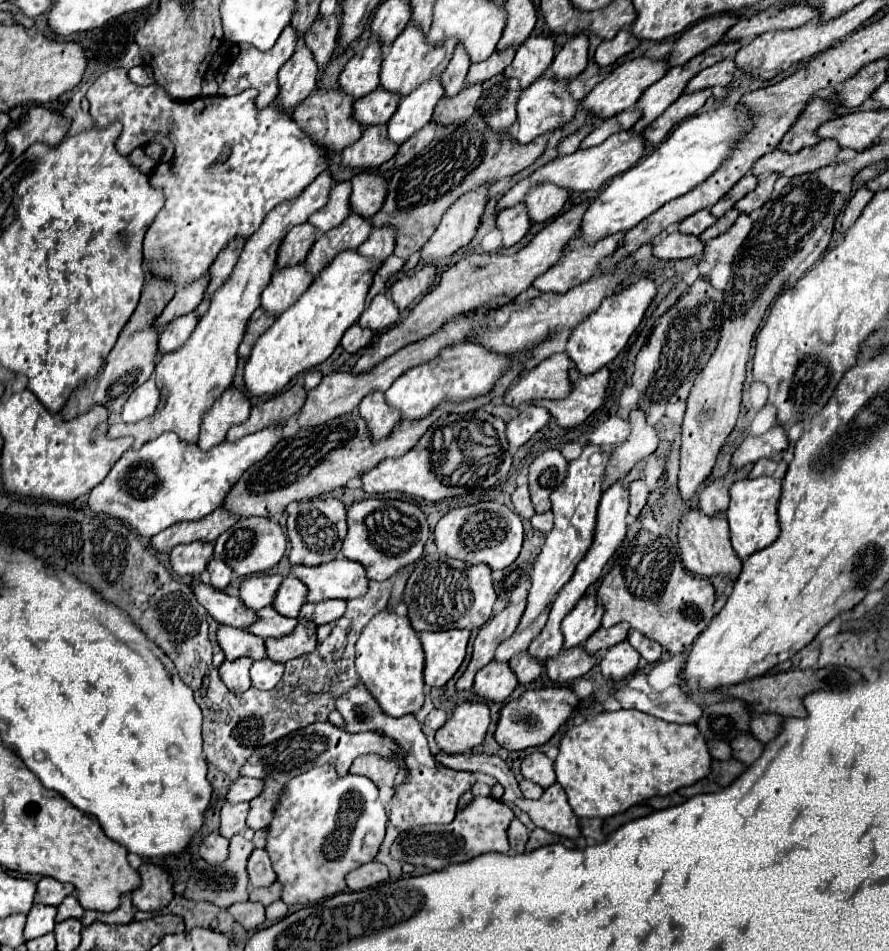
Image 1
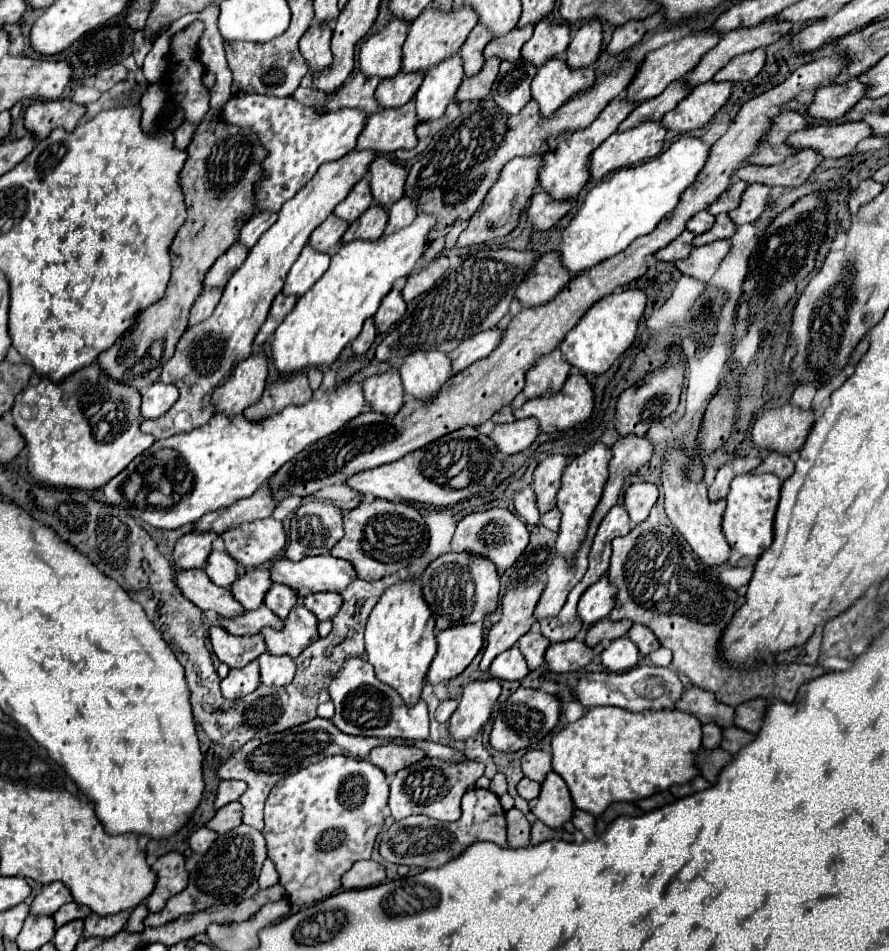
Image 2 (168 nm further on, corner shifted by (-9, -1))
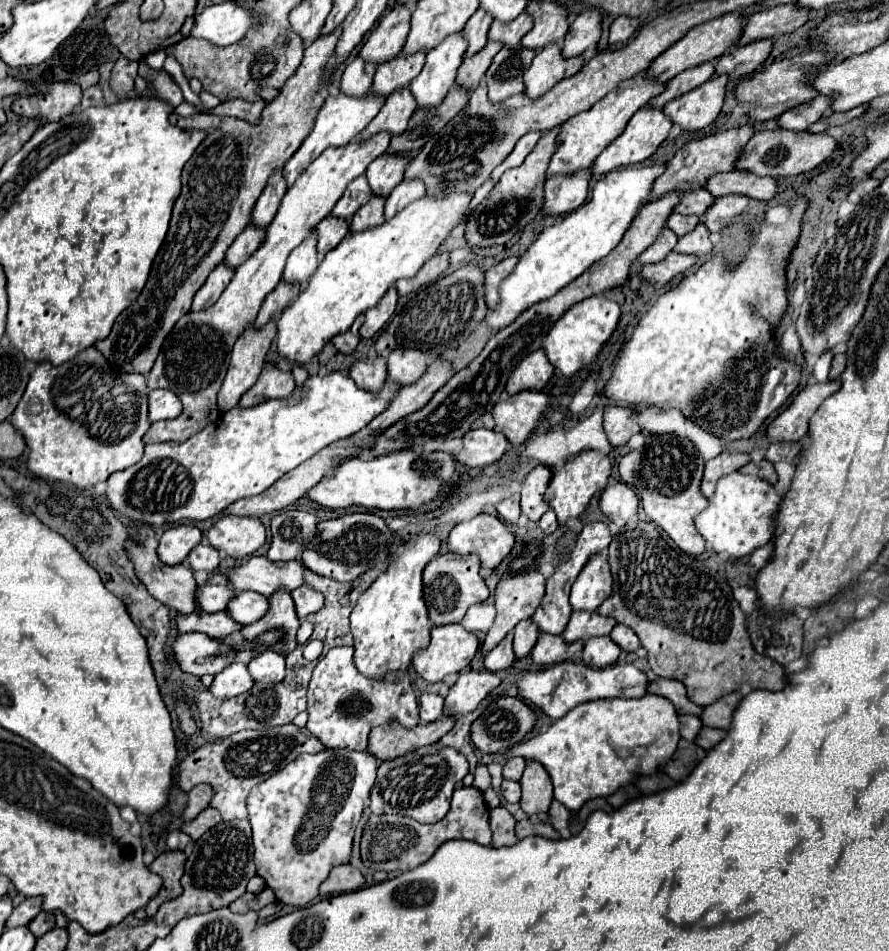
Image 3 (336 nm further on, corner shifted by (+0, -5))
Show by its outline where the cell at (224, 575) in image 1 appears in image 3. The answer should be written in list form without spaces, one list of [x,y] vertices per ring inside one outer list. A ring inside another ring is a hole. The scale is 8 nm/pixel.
[[[200,543],[190,555],[188,555],[188,565],[192,571],[204,571],[208,575],[212,575],[218,565],[220,565],[220,557],[218,551],[208,545],[208,543]]]

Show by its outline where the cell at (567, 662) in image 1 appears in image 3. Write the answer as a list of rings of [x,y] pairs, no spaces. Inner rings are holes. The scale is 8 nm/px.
[[[540,635],[530,655],[536,665],[544,665],[544,667],[572,659],[572,653],[568,653],[568,643],[558,635]]]

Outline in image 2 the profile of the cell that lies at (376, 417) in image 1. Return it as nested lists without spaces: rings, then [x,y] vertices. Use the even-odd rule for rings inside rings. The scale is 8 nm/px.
[[[385,371],[381,375],[371,375],[363,383],[365,399],[371,403],[373,411],[381,411],[385,415],[395,415],[403,405],[403,385],[399,379],[399,371]]]

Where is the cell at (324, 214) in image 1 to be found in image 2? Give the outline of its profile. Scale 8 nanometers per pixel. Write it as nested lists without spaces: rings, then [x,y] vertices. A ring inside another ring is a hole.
[[[365,177],[351,189],[347,199],[341,201],[341,205],[335,207],[335,215],[339,219],[345,219],[347,223],[353,223],[363,211],[369,209],[371,203],[373,203],[373,193],[371,193],[371,187],[369,187],[369,179]]]

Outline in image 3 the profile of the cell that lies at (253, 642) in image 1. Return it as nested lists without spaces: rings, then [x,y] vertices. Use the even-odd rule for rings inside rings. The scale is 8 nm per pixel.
[[[180,633],[172,645],[172,653],[182,671],[198,677],[204,673],[216,675],[236,659],[234,647],[204,633]]]

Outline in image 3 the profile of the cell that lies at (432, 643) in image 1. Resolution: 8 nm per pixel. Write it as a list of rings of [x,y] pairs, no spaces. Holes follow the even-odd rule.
[[[460,623],[432,627],[432,641],[424,653],[412,661],[416,673],[428,683],[438,683],[450,673],[462,671],[478,649],[478,637]]]

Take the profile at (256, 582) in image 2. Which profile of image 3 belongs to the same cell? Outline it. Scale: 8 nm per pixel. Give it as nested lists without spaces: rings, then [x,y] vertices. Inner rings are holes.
[[[216,573],[206,581],[206,585],[198,587],[198,603],[200,603],[200,609],[206,613],[226,611],[234,597],[236,597],[236,591],[230,585],[226,575]]]

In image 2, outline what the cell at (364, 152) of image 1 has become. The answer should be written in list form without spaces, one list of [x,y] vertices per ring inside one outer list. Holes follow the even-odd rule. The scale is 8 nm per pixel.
[[[413,99],[397,109],[373,113],[359,135],[357,149],[373,149],[379,155],[395,153],[397,149],[413,149],[417,145],[417,113]]]

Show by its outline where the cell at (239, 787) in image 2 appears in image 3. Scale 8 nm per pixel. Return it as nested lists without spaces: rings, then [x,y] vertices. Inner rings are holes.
[[[196,785],[190,793],[188,793],[188,807],[184,811],[184,819],[192,821],[196,819],[212,801],[214,797],[214,789],[210,785]]]

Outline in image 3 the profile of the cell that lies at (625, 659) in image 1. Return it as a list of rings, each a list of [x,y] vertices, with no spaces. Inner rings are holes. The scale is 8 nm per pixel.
[[[596,637],[596,639],[588,639],[584,645],[584,663],[588,667],[610,667],[612,663],[618,661],[620,657],[620,647],[610,639],[610,637]]]

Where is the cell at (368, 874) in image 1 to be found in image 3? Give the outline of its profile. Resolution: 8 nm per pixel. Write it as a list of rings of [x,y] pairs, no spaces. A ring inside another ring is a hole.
[[[338,865],[332,869],[330,877],[320,885],[322,895],[338,895],[364,887],[364,875],[352,865]]]

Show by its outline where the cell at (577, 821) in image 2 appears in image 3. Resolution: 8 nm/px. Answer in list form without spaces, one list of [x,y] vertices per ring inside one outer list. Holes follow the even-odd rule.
[[[554,801],[554,803],[552,803],[552,807],[550,807],[548,815],[550,815],[550,823],[552,823],[552,827],[554,827],[556,831],[562,831],[562,829],[566,829],[566,827],[568,827],[570,811],[568,811],[568,809],[564,809],[558,801]]]

